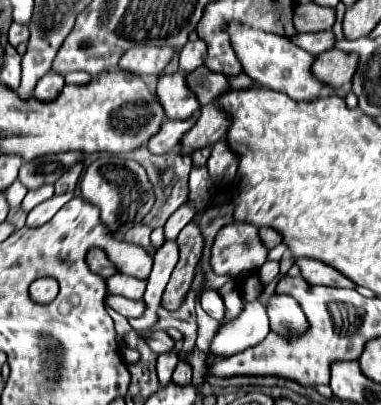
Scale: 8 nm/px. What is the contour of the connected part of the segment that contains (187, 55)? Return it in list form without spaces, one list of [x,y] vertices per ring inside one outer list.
[[[197,39],[195,43],[189,41],[179,53],[179,67],[183,71],[193,71],[205,63],[205,55],[207,55],[207,45],[203,39]]]

